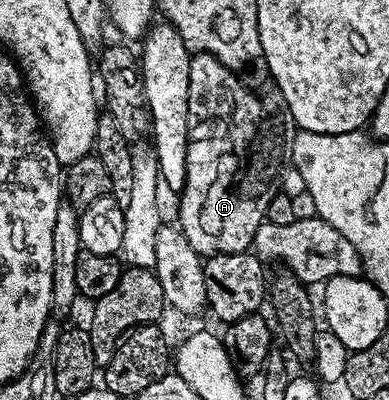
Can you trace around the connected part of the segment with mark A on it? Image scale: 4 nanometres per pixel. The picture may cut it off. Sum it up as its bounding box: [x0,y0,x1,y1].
[178,54,290,256]

